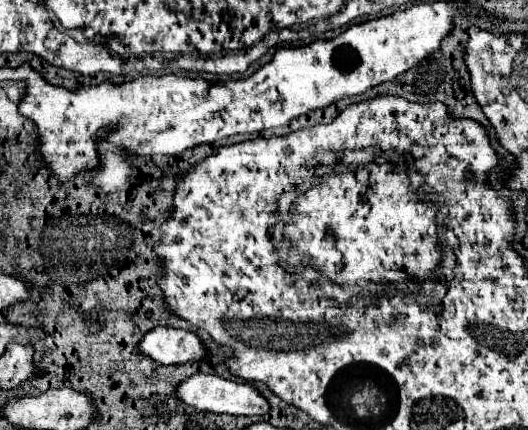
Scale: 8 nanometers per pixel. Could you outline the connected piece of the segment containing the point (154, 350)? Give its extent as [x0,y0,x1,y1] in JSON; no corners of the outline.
[140,326,208,364]

